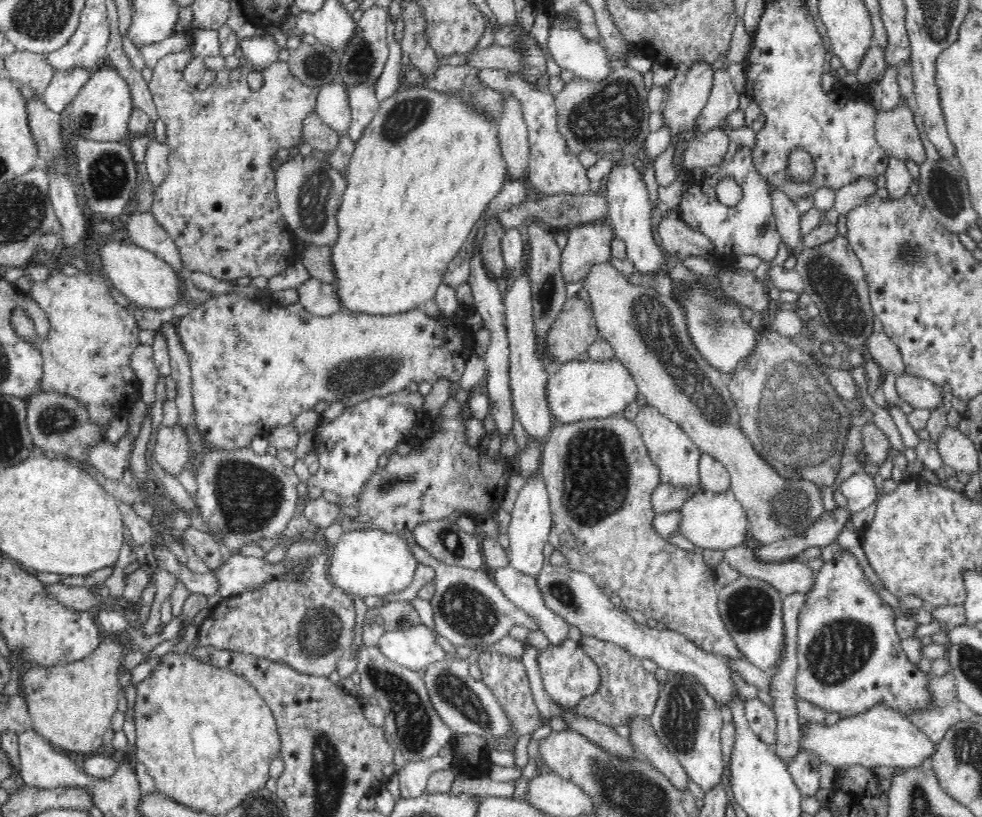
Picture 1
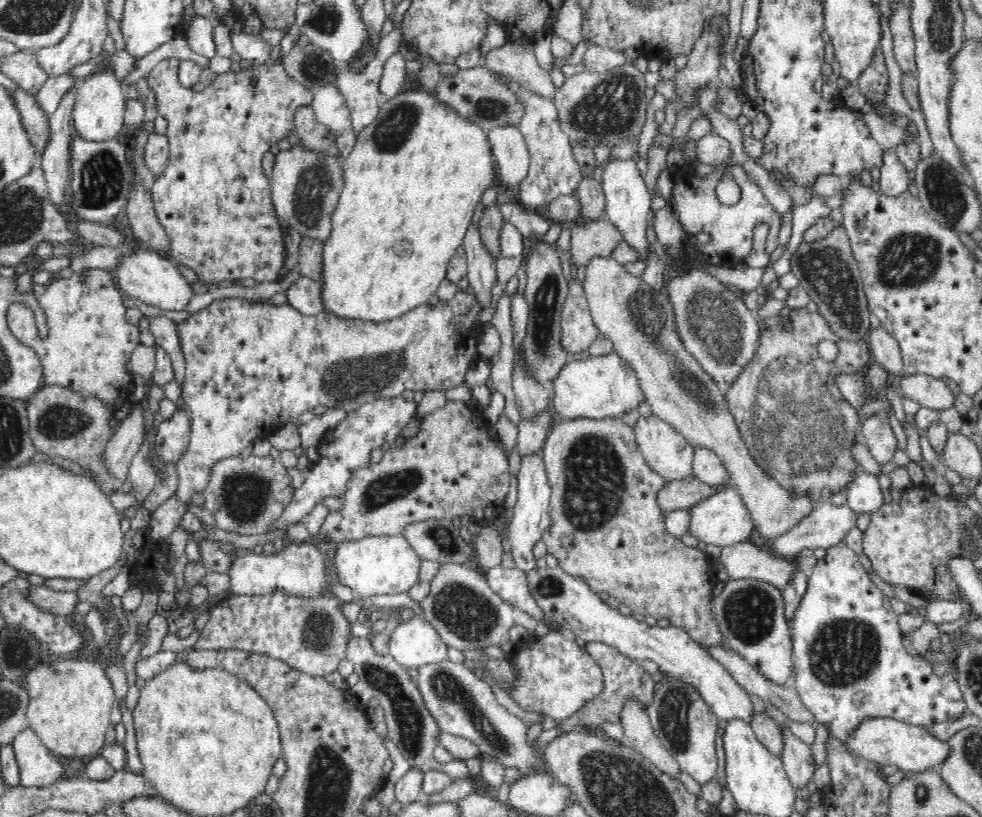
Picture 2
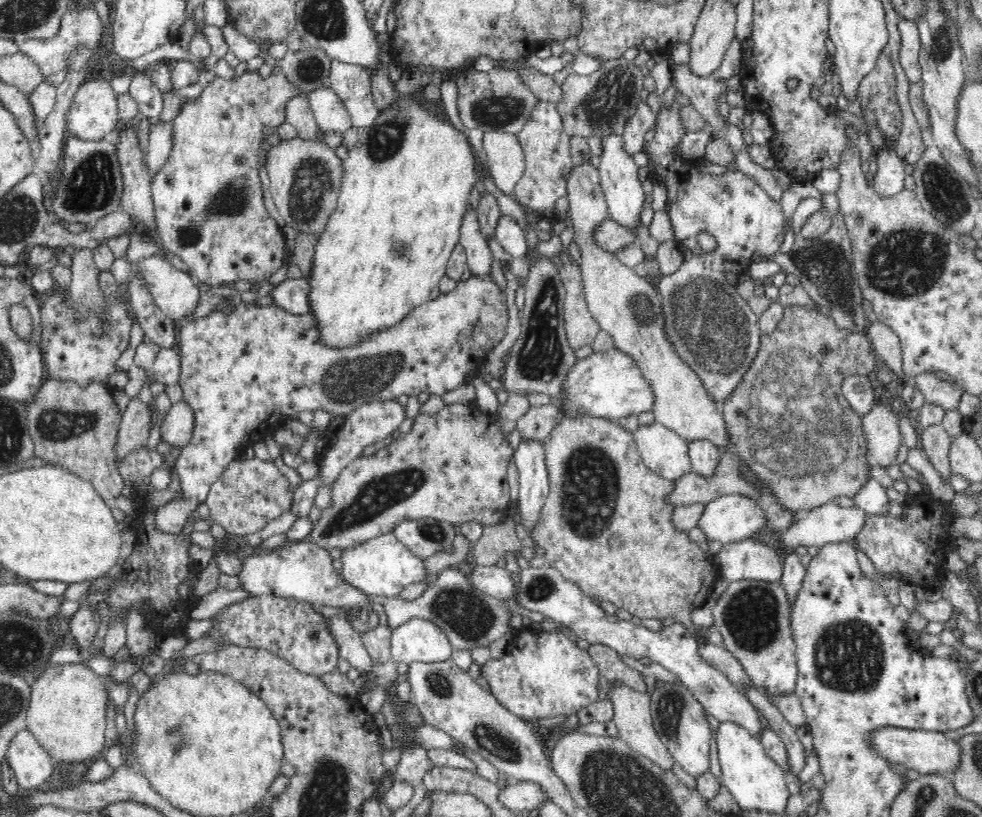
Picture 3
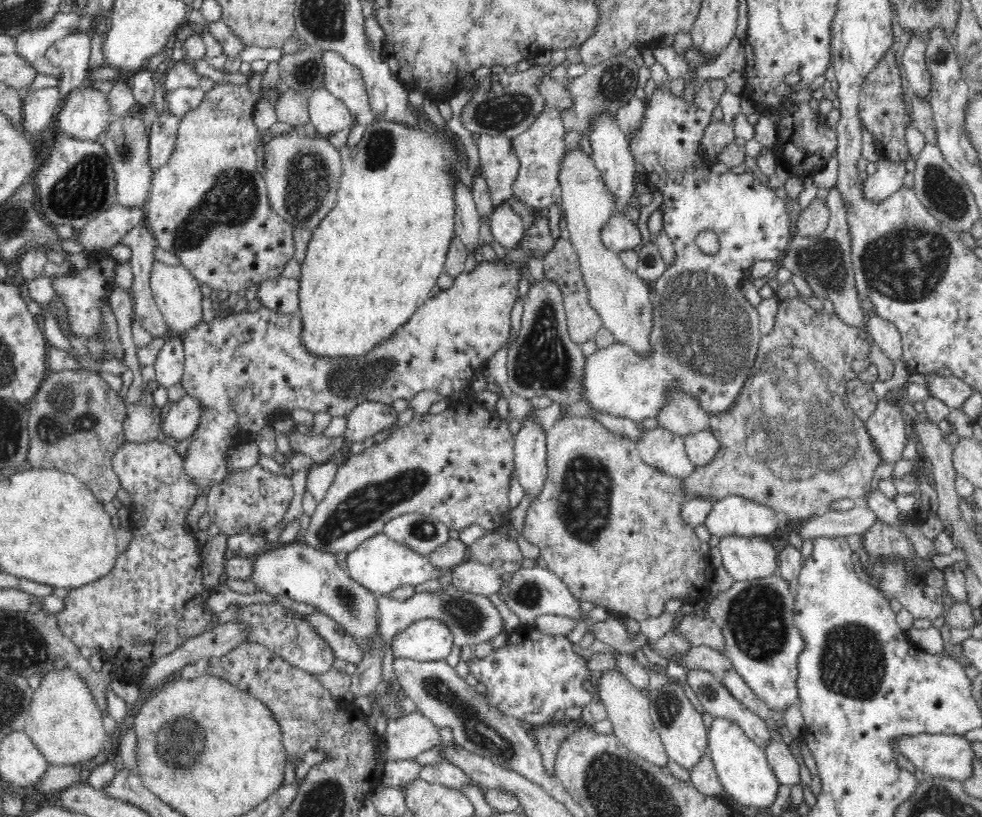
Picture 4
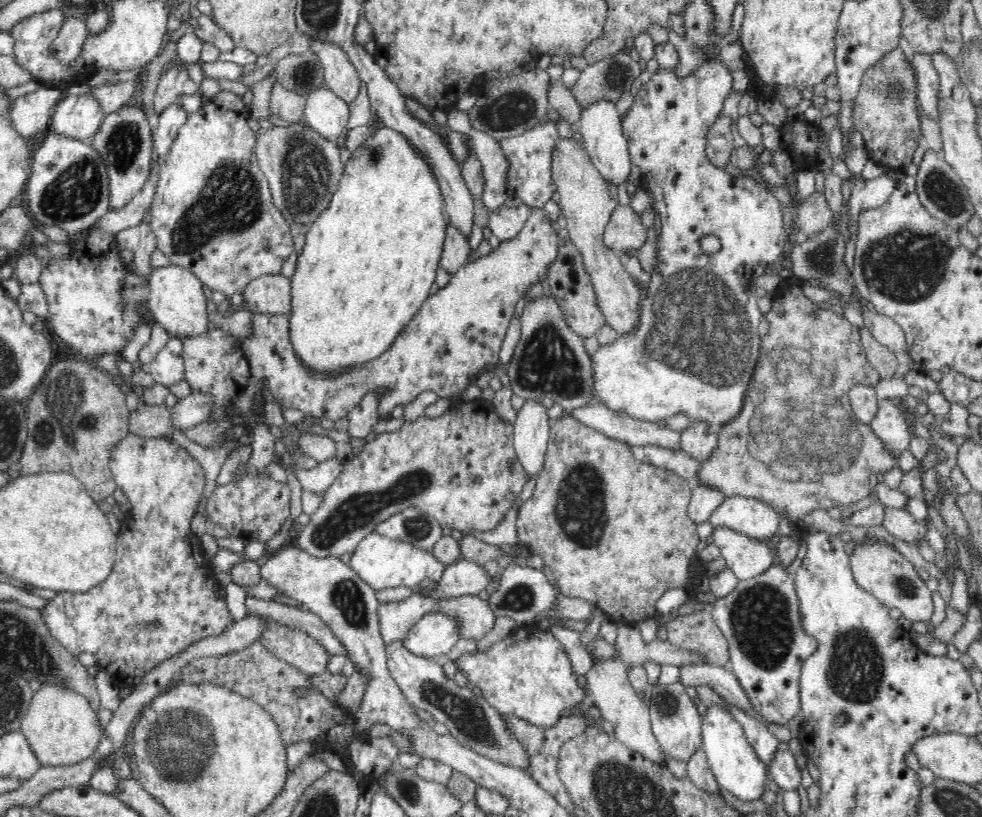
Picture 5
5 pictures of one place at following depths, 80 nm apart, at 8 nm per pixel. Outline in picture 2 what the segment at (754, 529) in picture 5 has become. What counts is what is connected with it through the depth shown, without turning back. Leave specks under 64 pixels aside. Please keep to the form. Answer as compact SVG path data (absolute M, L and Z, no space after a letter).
M726 487L725 490L710 495L708 499L692 505L689 507L689 515L690 534L700 542L722 546L722 548L744 542L755 528L747 506L735 487Z

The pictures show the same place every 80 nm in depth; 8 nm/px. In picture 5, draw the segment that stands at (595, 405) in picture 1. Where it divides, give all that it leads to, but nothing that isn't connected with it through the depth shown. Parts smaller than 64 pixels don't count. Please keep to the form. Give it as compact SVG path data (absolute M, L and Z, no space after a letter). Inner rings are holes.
M712 60L710 64L700 66L692 76L680 80L676 78L668 69L659 66L658 72L652 74L650 84L641 86L636 96L636 100L631 100L631 106L626 111L621 112L620 121L622 121L622 132L626 137L629 146L629 154L632 165L640 167L642 170L641 178L644 178L644 186L650 190L654 198L654 207L656 213L660 214L660 224L662 224L662 238L658 240L658 264L654 266L649 280L644 284L644 298L640 300L640 309L637 317L637 323L633 331L628 331L618 335L616 340L608 345L598 346L593 354L593 389L596 402L602 402L609 405L618 412L629 413L636 420L646 420L656 423L658 420L669 418L670 415L684 414L698 421L724 426L729 424L740 414L743 404L748 399L747 388L750 388L751 378L754 376L754 369L757 364L757 358L761 347L761 337L757 334L758 324L762 318L757 307L758 298L748 289L749 280L754 272L754 266L758 262L765 262L770 265L783 257L784 246L786 246L787 236L784 228L784 212L782 204L763 186L750 176L724 176L716 166L712 166L708 158L704 156L704 142L707 142L707 130L714 124L714 121L720 116L724 101L728 94L732 92L732 76L730 70L720 64L720 60ZM714 235L720 239L721 249L718 252L707 254L700 249L700 241L703 237Z

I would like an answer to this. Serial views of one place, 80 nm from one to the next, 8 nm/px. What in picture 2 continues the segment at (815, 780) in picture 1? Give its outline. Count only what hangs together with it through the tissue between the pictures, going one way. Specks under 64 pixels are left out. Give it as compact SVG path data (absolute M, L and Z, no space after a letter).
M780 727L780 732L784 740L784 748L780 757L788 779L795 787L806 788L813 781L816 773L816 764L810 745L796 738L788 727Z

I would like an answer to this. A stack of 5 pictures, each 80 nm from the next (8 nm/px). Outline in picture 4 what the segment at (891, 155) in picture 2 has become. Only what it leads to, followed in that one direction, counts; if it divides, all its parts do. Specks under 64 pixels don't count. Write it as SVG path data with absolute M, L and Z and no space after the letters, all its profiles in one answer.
M880 158L878 170L863 181L863 196L871 202L882 202L903 188L903 180L907 174L904 163Z

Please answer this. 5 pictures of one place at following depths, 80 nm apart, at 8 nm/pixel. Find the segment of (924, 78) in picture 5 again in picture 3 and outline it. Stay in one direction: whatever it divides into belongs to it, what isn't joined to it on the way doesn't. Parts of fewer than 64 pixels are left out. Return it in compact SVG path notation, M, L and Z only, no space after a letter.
M900 18L897 23L900 32L900 50L898 60L908 77L908 81L921 84L921 66L919 52L921 47L920 35L916 23L910 19Z

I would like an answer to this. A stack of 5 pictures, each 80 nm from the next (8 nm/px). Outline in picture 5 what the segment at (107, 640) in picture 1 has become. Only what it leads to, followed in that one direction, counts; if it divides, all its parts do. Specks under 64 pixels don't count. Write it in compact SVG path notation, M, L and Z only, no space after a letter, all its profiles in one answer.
M43 684L33 693L28 711L21 722L21 733L41 767L66 767L90 758L104 734L91 703L72 687Z

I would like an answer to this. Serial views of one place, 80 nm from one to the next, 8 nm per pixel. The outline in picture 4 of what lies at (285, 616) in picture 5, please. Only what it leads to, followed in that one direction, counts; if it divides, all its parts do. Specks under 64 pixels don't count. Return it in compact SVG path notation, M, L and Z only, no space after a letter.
M318 611L304 614L304 617L308 619L308 623L312 625L318 636L334 651L335 658L343 659L357 666L362 663L360 646L355 642L352 634L346 633L338 622Z

